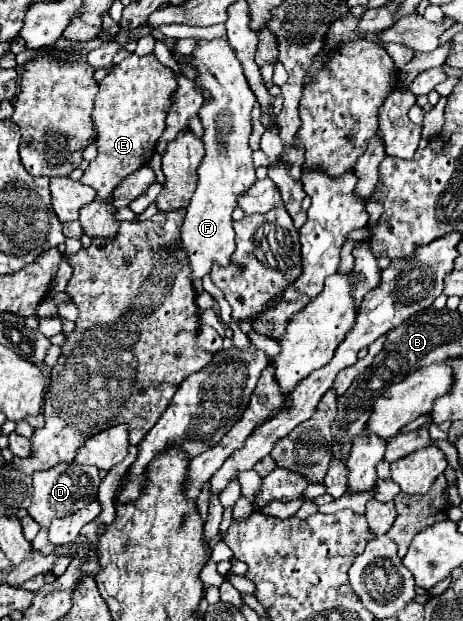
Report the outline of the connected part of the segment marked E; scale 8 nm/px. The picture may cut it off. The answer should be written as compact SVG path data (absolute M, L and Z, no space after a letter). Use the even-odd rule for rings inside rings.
M130 54L120 64L112 66L108 76L100 82L92 110L92 122L98 134L98 156L88 164L80 178L82 184L96 190L96 198L82 206L80 212L80 224L86 236L112 240L118 234L120 220L116 220L118 210L112 204L112 192L128 174L148 164L148 160L154 156L156 142L166 126L166 112L170 110L172 94L178 88L176 78L178 76L168 66L158 62L154 54Z

